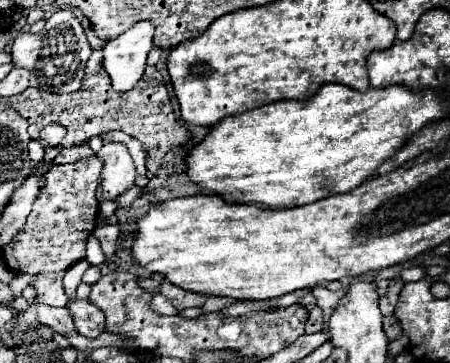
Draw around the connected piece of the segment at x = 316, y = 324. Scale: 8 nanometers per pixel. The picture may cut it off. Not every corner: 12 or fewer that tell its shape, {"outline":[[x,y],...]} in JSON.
{"outline":[[321,307],[309,311],[309,332],[323,329],[325,319]]}

